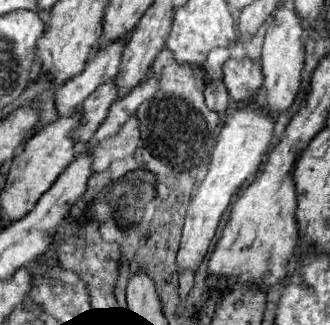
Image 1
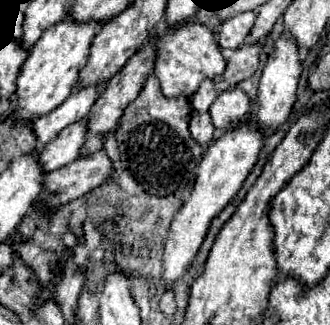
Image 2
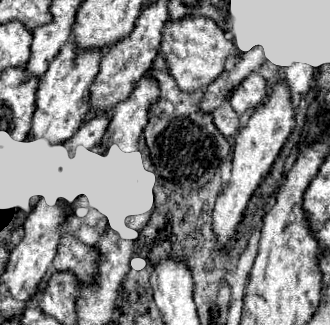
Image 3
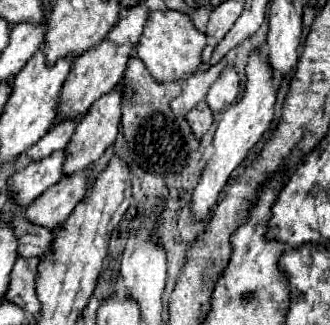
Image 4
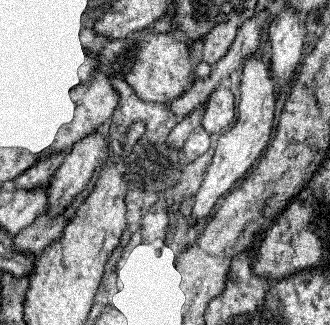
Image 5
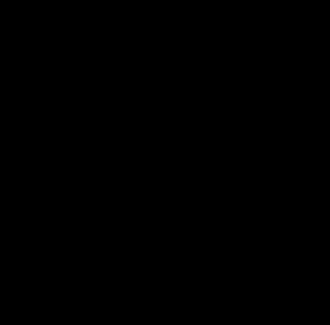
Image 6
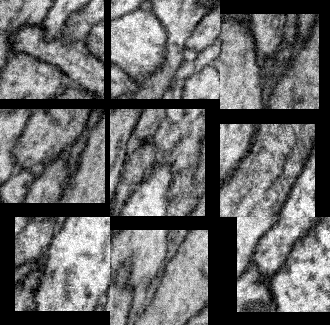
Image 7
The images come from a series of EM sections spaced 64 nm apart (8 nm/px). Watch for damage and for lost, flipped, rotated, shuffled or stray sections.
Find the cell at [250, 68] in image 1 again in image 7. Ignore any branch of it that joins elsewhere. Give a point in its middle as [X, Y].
[202, 93]

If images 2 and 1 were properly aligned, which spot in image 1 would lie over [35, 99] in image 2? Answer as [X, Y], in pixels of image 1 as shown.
[48, 76]

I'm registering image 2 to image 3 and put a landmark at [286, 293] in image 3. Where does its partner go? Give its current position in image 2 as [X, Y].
[231, 308]

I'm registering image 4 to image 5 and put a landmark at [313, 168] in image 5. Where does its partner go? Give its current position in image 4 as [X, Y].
[320, 140]

